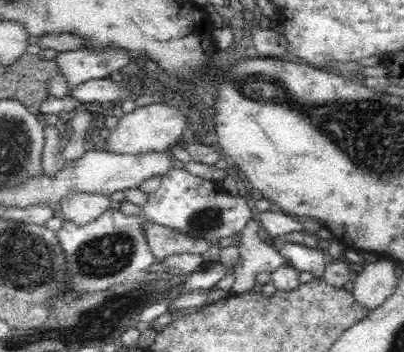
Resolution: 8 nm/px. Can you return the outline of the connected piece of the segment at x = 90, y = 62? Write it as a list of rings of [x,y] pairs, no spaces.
[[[78,48],[75,51],[65,51],[57,54],[55,63],[67,80],[69,88],[77,87],[89,80],[105,78],[129,61],[124,50],[109,50],[109,52],[86,52]]]

